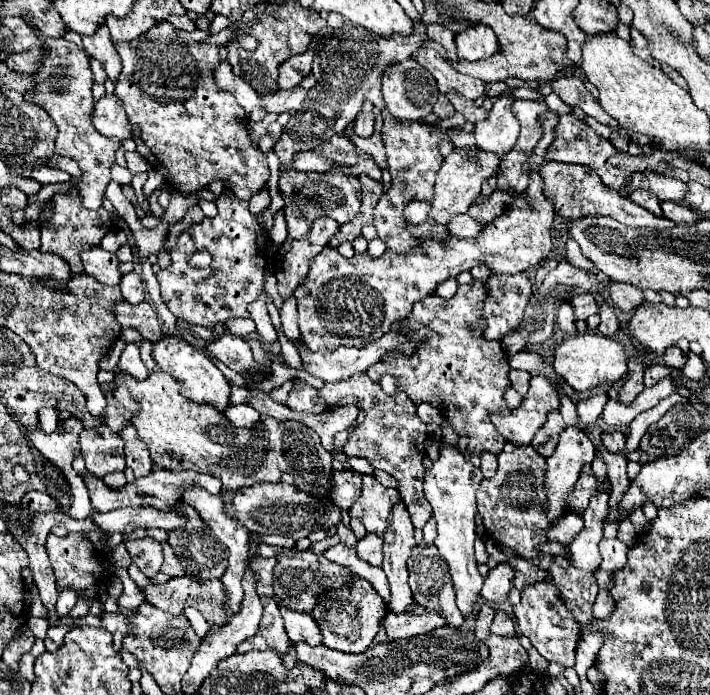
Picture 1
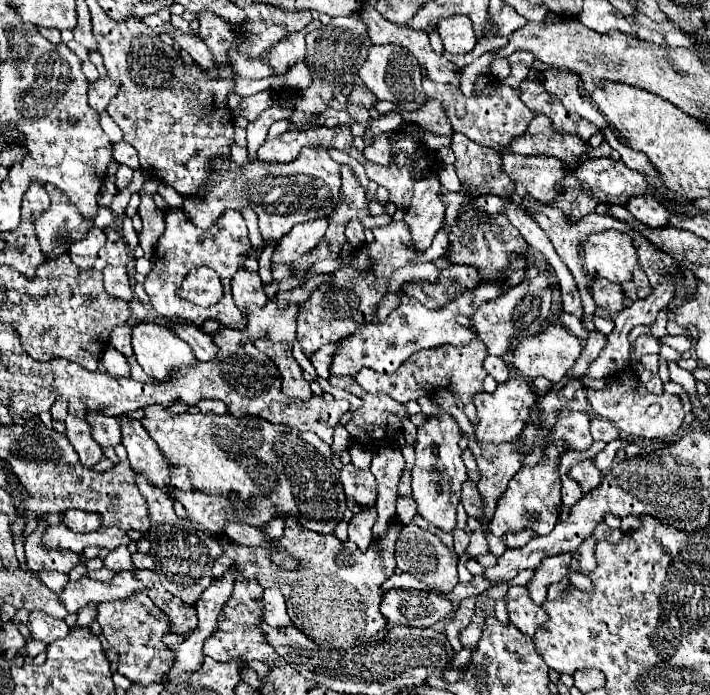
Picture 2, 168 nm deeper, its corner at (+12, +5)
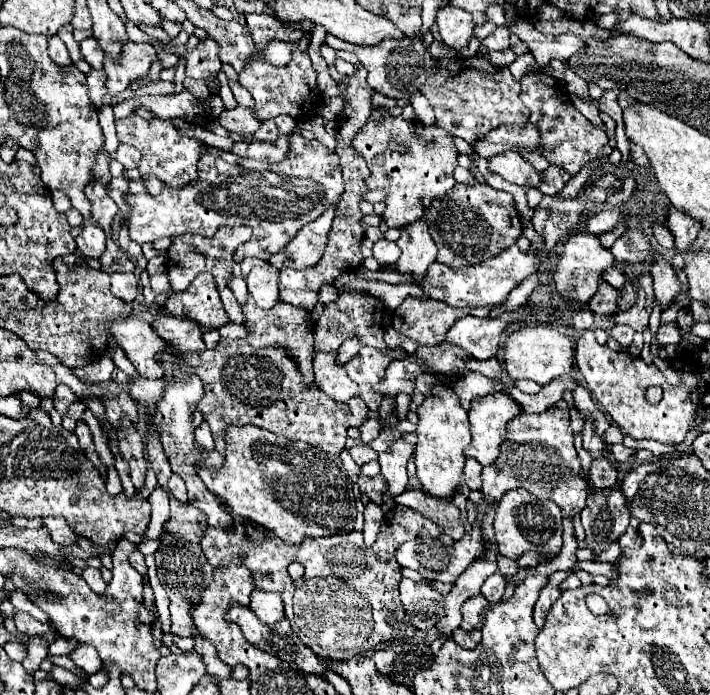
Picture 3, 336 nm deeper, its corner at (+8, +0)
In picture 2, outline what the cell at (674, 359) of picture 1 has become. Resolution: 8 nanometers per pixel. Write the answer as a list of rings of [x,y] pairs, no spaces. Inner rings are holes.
[[[664,309],[658,313],[658,317],[656,317],[656,321],[652,323],[652,327],[636,327],[636,329],[632,329],[632,333],[628,335],[628,339],[630,339],[630,343],[632,343],[636,337],[642,337],[642,335],[656,337],[658,341],[668,335],[668,331],[666,331],[666,321],[664,321]]]

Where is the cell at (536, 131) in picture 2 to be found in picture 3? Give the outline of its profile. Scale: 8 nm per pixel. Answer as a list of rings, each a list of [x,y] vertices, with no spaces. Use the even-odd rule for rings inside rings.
[[[526,122],[522,128],[516,124],[504,124],[504,126],[490,130],[484,136],[480,136],[472,144],[472,148],[478,152],[480,158],[492,158],[492,154],[520,150],[520,148],[526,148],[532,152],[542,152],[538,138],[540,138],[540,132],[530,122]]]

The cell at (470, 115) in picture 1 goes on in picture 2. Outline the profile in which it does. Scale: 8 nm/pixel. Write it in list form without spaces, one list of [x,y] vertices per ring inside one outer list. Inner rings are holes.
[[[428,77],[422,79],[422,85],[424,85],[426,99],[436,99],[436,101],[440,101],[444,105],[446,115],[448,115],[454,131],[460,131],[466,137],[472,137],[472,141],[480,143],[482,147],[490,147],[490,149],[494,149],[500,155],[508,151],[510,143],[516,137],[524,135],[524,131],[528,129],[530,121],[534,119],[530,109],[520,99],[520,89],[512,89],[506,83],[488,85],[484,91],[472,93],[470,97],[460,93],[460,89],[456,89],[454,85],[434,83]]]

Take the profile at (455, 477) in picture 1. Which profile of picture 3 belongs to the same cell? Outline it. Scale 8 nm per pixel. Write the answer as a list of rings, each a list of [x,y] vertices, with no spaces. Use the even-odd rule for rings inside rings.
[[[434,384],[430,394],[426,394],[424,402],[416,410],[418,414],[418,442],[414,450],[414,464],[418,480],[422,482],[422,490],[434,498],[450,498],[462,478],[464,468],[464,448],[470,442],[470,424],[468,414],[460,406],[460,398],[452,388]]]

